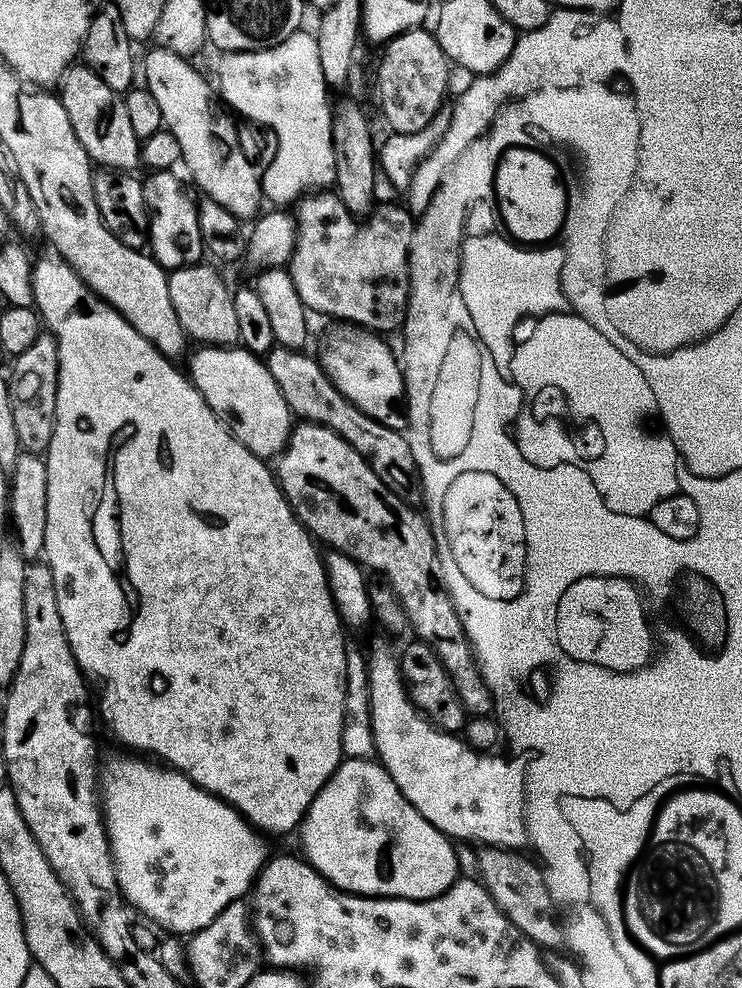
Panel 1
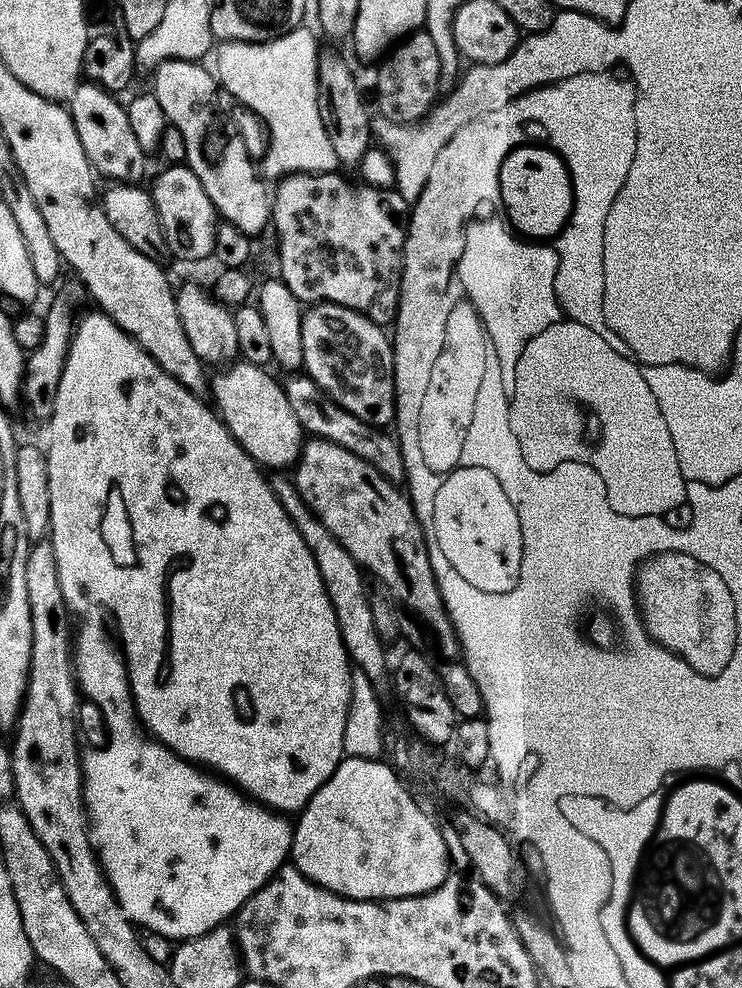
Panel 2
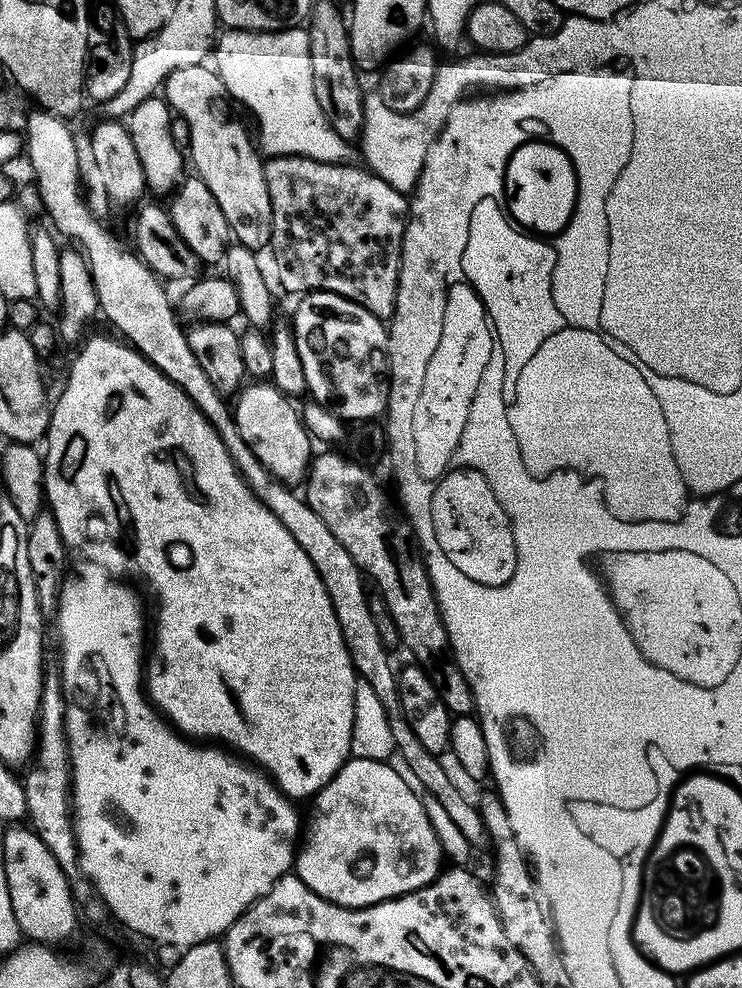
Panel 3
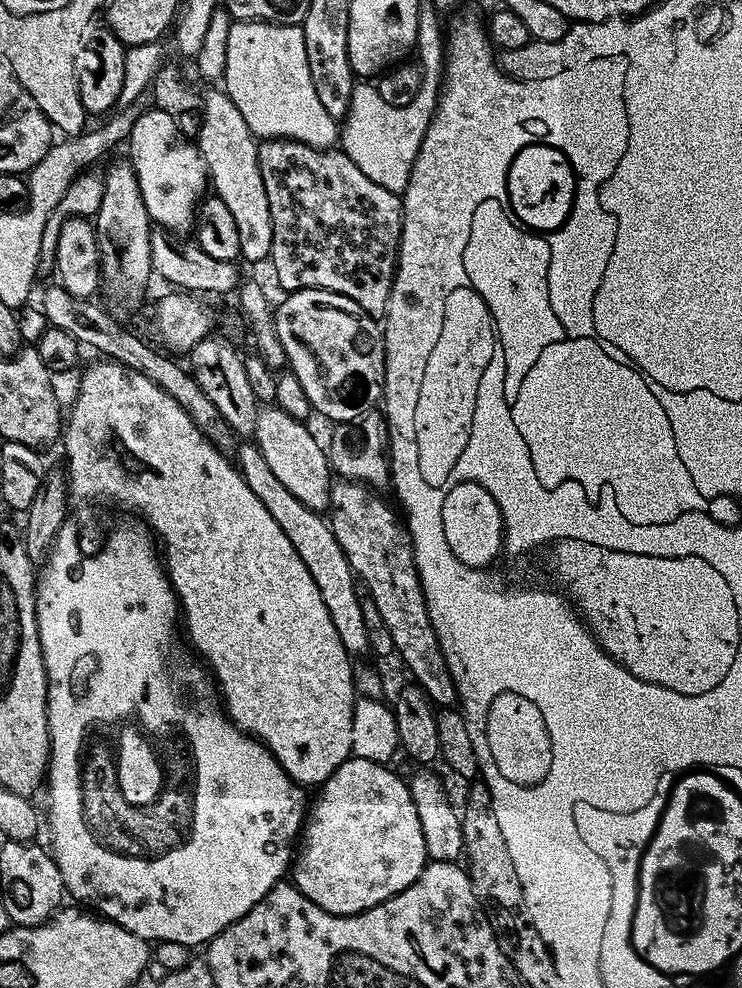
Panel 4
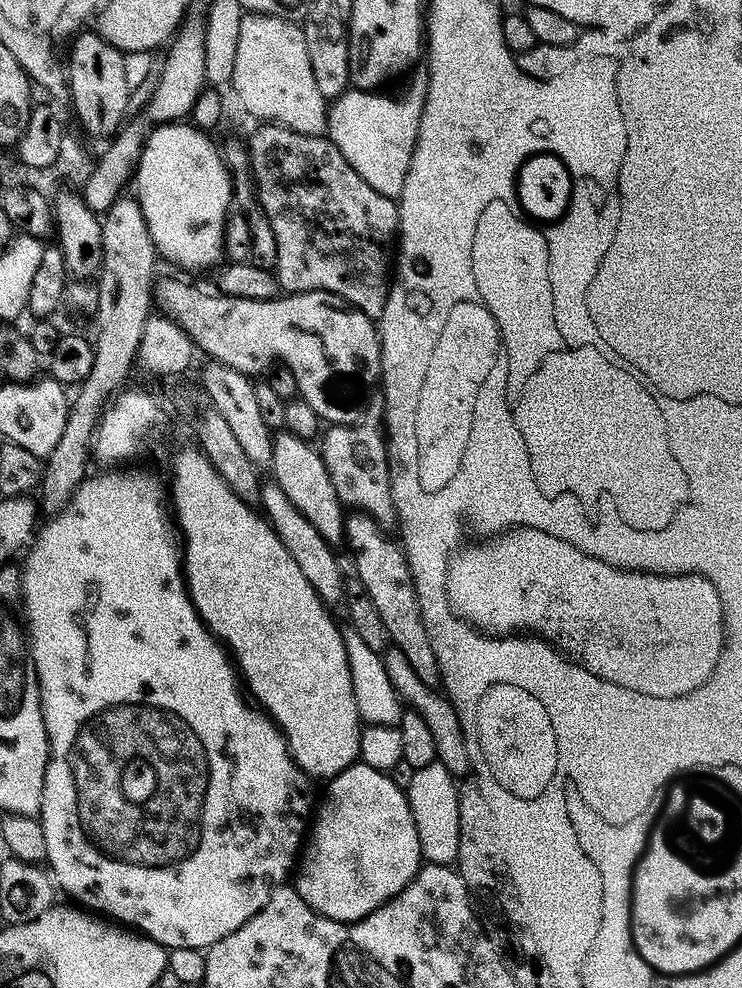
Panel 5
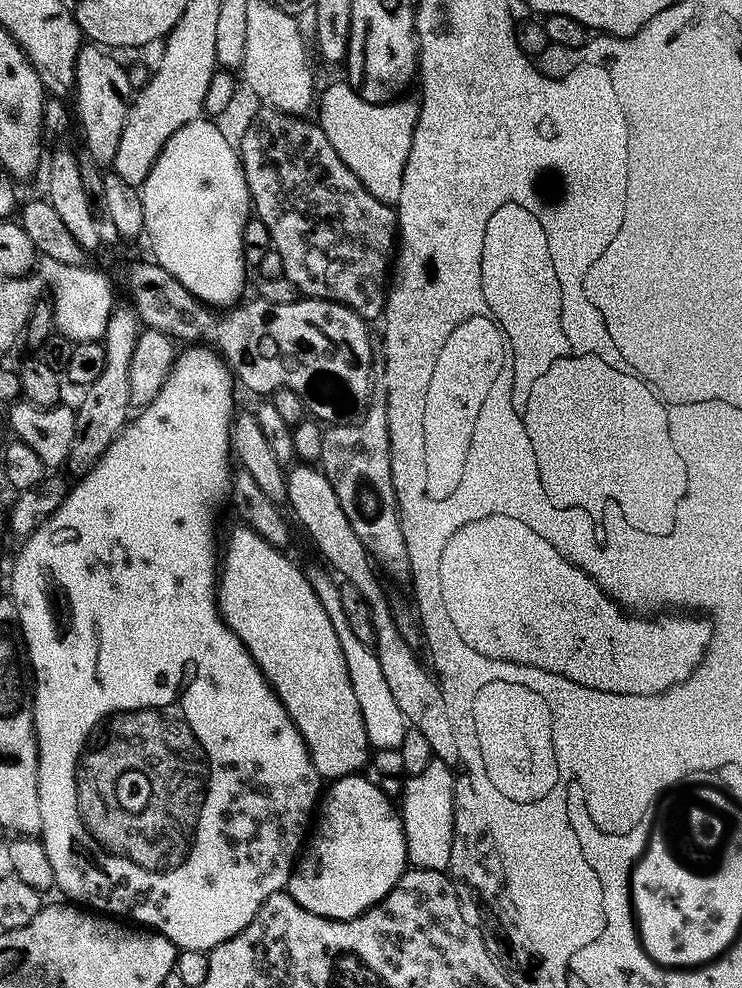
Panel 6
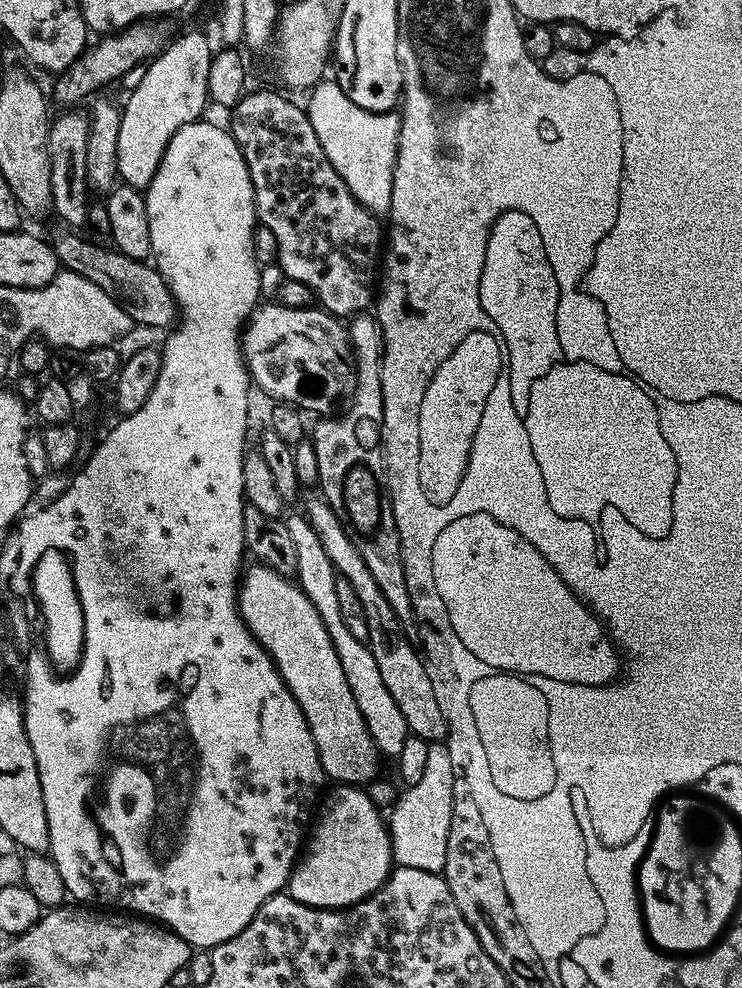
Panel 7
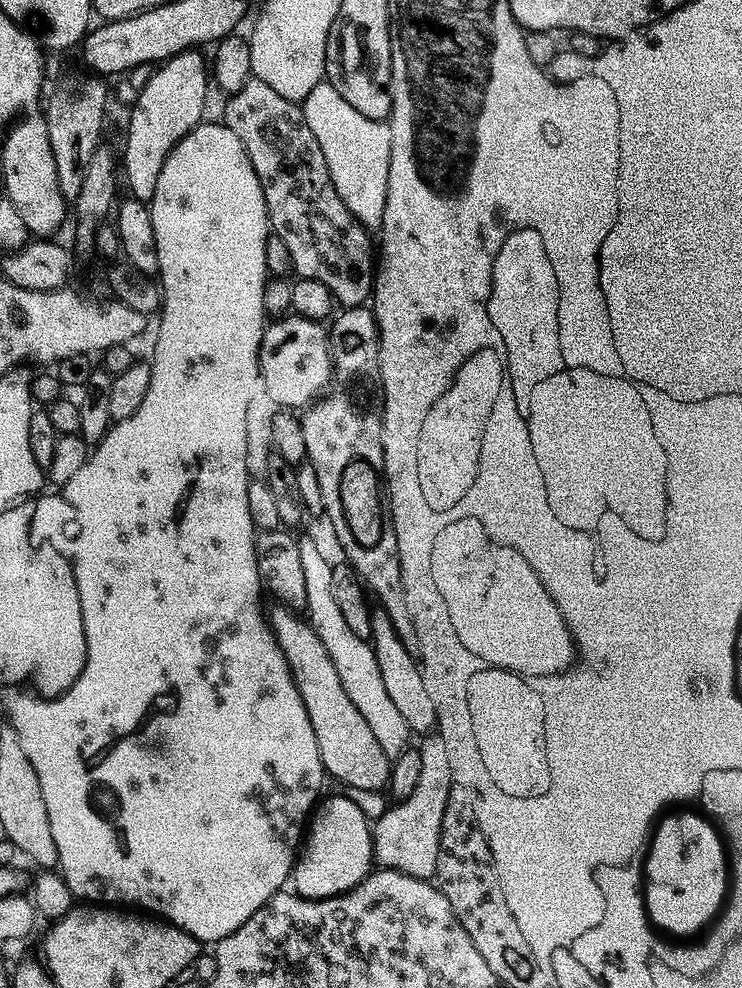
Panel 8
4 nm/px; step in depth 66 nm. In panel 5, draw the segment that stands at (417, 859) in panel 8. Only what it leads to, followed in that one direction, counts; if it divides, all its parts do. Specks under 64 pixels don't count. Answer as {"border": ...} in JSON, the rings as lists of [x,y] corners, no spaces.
{"border":[[[439,762],[422,766],[411,773],[412,781],[406,784],[408,805],[418,826],[420,855],[429,864],[456,864],[460,845],[460,793],[457,777],[451,776]]]}

